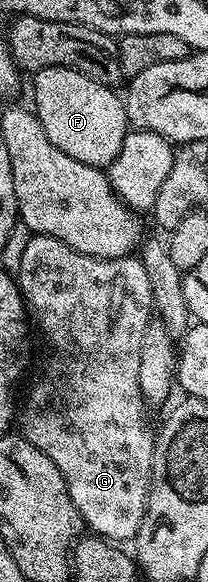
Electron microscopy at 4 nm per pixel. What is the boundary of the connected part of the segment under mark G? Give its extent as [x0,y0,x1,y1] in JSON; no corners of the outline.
[17,234,156,544]

